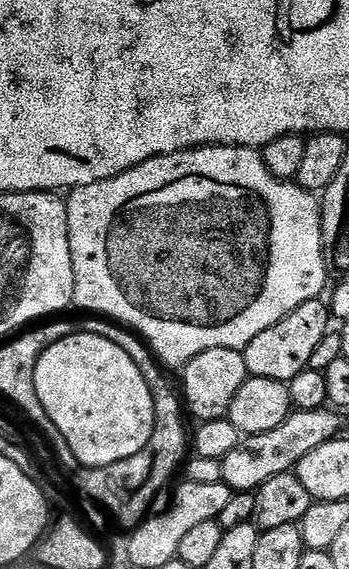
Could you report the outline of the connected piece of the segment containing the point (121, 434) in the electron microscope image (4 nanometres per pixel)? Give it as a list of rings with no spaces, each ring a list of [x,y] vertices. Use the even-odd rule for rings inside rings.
[[[76,331],[71,337],[65,337],[44,349],[37,359],[36,389],[47,416],[65,435],[80,466],[88,470],[100,469],[137,455],[137,451],[149,443],[155,430],[154,396],[150,393],[149,383],[133,359],[121,347],[101,335]]]

